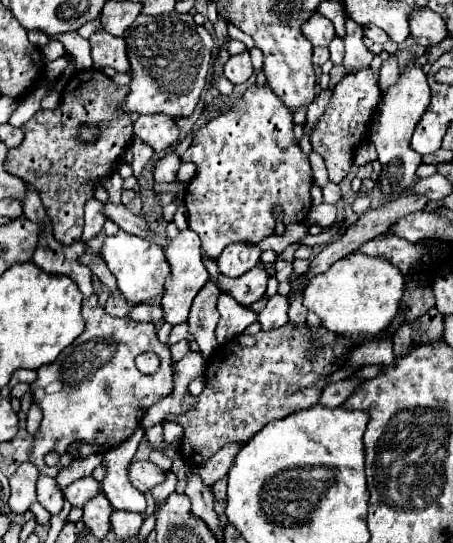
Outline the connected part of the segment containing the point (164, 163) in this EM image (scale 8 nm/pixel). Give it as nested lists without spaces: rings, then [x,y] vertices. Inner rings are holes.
[[[174,151],[166,153],[154,165],[154,181],[156,183],[174,183],[178,167],[180,167],[180,157]]]

